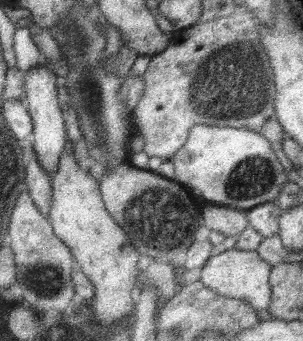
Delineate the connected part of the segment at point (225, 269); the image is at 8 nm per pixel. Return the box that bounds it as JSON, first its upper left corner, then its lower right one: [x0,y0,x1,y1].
[199,249,271,311]

